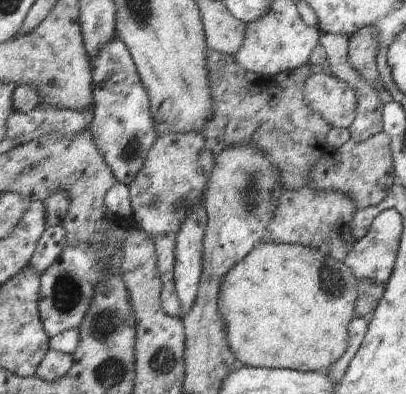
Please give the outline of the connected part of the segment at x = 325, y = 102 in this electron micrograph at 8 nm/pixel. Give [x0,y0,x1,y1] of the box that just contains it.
[303,67,355,128]

